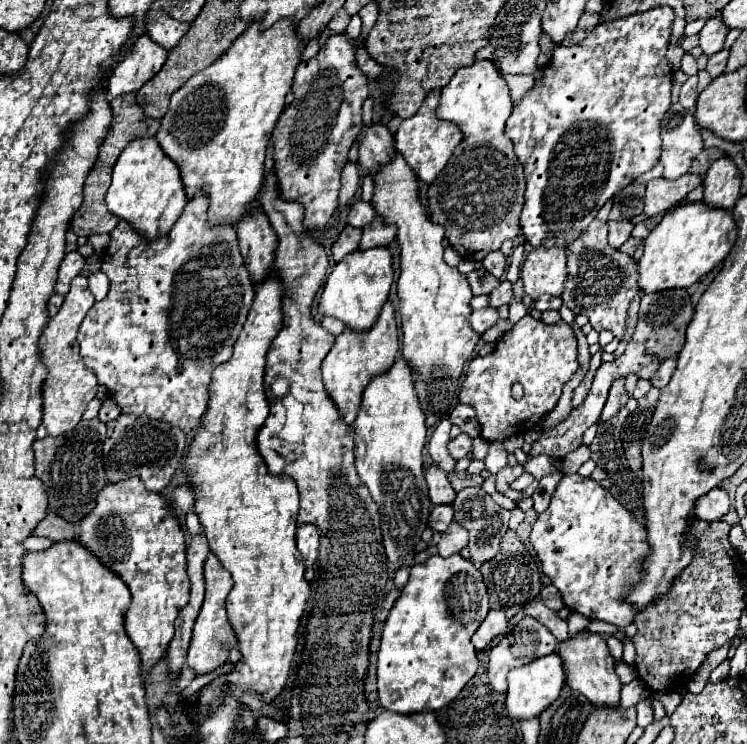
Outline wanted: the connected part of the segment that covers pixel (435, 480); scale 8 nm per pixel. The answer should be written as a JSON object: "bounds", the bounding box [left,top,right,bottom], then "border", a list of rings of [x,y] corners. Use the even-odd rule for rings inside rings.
{"bounds":[424,463,456,503],"border":[[[432,463],[430,467],[426,467],[424,475],[426,475],[426,481],[428,481],[432,503],[452,503],[454,501],[456,491],[452,489],[452,485],[448,481],[448,473],[442,467]]]}

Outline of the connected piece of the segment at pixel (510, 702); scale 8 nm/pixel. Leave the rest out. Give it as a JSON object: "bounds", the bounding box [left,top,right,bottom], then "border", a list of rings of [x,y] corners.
{"bounds":[506,653,564,721],"border":[[[558,653],[540,657],[520,669],[512,669],[508,673],[508,691],[506,691],[506,711],[514,721],[524,721],[538,717],[550,703],[556,701],[560,689],[564,687],[564,671]]]}

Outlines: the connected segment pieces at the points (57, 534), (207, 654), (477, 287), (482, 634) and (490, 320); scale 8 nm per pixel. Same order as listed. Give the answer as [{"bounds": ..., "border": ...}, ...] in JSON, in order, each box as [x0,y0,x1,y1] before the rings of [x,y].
[{"bounds":[32,511,76,541],"border":[[[48,511],[48,515],[36,525],[32,535],[48,537],[52,541],[64,541],[64,539],[76,539],[76,529],[72,523],[64,521],[62,517],[54,515],[52,511]]]},{"bounds":[186,553,236,677],"border":[[[210,553],[204,563],[204,583],[206,583],[206,597],[204,597],[200,615],[194,625],[194,633],[192,633],[192,641],[190,641],[190,649],[188,649],[188,657],[186,657],[186,665],[196,673],[196,677],[212,673],[214,669],[222,667],[228,661],[228,651],[236,645],[234,631],[226,619],[226,597],[228,597],[234,581],[232,581],[230,573],[220,565],[220,561],[216,559],[214,553]]]},{"bounds":[468,267,500,295],"border":[[[480,267],[468,275],[468,283],[470,283],[474,295],[490,295],[490,291],[500,285],[500,279],[496,279],[492,273],[488,273],[484,267]]]},{"bounds":[472,611,508,651],"border":[[[490,611],[484,623],[478,627],[478,631],[472,635],[472,643],[478,651],[482,651],[488,643],[492,643],[498,635],[504,635],[508,631],[508,619],[502,611]]]},{"bounds":[470,307,498,333],"border":[[[494,307],[478,309],[478,311],[472,311],[472,315],[470,315],[470,325],[478,333],[484,333],[486,329],[494,327],[496,321],[498,321],[498,311]]]}]

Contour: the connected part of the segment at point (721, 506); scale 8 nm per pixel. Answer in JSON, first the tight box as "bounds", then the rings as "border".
{"bounds":[694,489,730,521],"border":[[[712,489],[694,503],[694,515],[704,521],[718,521],[730,509],[728,493],[722,489]]]}

